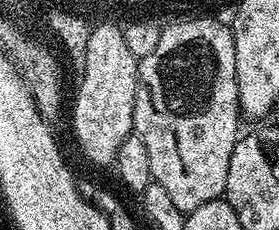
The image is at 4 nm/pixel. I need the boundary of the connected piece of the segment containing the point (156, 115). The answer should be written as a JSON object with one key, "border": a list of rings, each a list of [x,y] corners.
{"border":[[[194,16],[179,18],[176,24],[164,27],[157,38],[157,46],[139,61],[139,89],[133,106],[133,132],[145,142],[151,179],[165,186],[177,210],[184,214],[197,210],[197,206],[205,206],[205,202],[218,200],[226,193],[229,158],[233,158],[233,146],[241,135],[233,34],[226,23],[211,16]]]}

